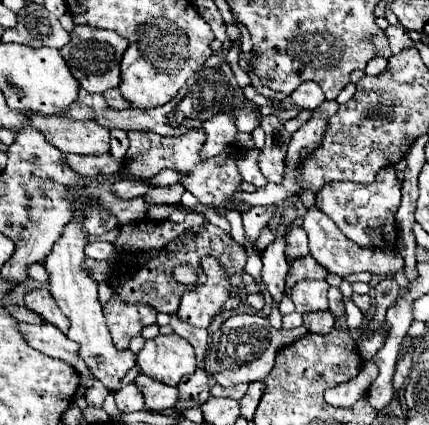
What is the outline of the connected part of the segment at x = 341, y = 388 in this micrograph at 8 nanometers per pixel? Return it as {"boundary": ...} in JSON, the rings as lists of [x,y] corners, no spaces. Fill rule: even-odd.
{"boundary":[[[366,361],[366,365],[362,367],[358,377],[354,377],[348,383],[340,383],[340,385],[328,389],[326,401],[330,405],[334,405],[334,407],[350,407],[350,405],[354,405],[370,389],[376,375],[378,375],[378,367],[372,361]]]}

